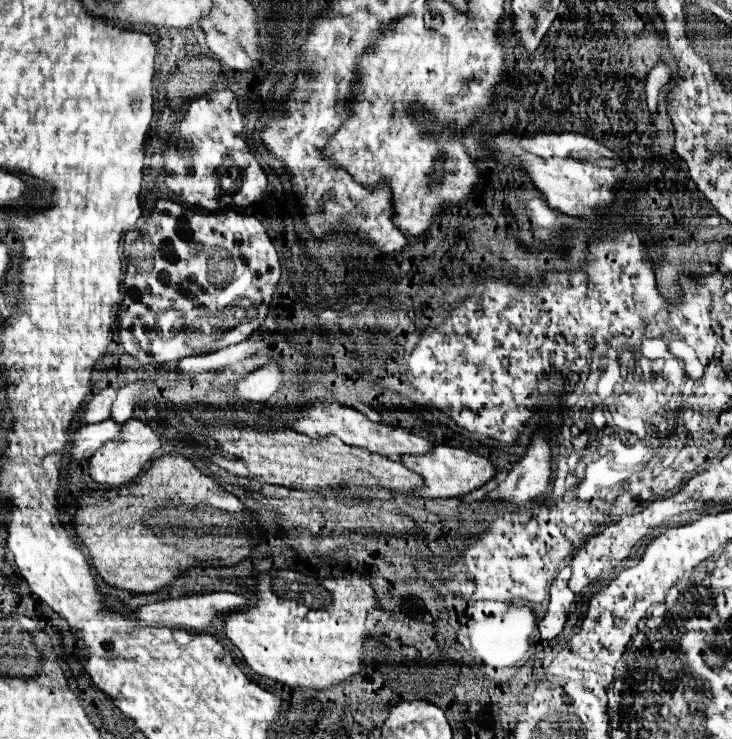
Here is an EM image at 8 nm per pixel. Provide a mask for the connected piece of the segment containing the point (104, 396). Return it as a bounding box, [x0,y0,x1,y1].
[77,388,117,426]

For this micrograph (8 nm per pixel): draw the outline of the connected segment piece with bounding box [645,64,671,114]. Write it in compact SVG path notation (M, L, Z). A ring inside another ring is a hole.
M657 64L647 80L645 80L645 94L647 94L647 104L649 104L649 110L653 114L657 114L657 102L659 102L659 94L661 90L665 90L665 86L669 84L671 80L671 68L667 64Z

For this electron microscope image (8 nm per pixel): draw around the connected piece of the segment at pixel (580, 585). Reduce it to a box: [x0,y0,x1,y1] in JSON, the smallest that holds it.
[568,481,703,594]

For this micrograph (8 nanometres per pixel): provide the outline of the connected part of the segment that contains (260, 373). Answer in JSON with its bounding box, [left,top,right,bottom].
[233,360,283,400]

